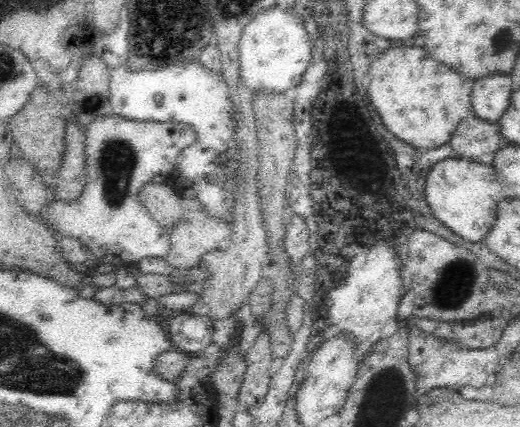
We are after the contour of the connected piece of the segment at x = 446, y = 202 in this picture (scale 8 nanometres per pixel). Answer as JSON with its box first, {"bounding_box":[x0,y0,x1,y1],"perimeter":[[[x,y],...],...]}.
{"bounding_box":[424,157,501,241],"perimeter":[[[460,157],[438,161],[432,167],[424,186],[428,206],[433,209],[435,217],[465,241],[481,241],[493,227],[497,205],[501,201],[501,185],[495,169],[491,165],[479,165]]]}

